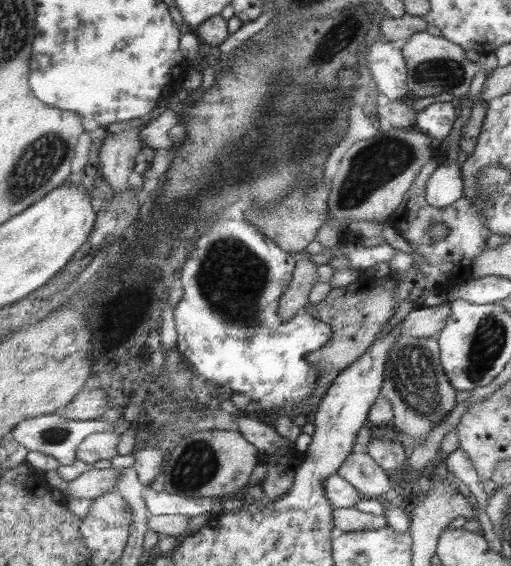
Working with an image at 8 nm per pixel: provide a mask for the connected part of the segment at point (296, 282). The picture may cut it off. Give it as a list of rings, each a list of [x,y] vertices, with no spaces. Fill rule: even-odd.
[[[299,259],[294,266],[293,277],[287,290],[278,303],[277,315],[282,319],[291,319],[298,311],[306,307],[309,290],[317,283],[316,266],[310,259]]]

